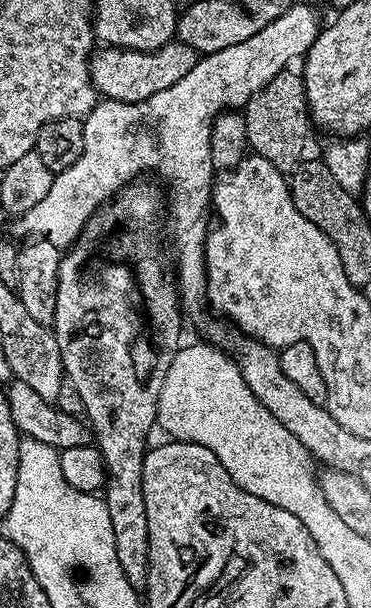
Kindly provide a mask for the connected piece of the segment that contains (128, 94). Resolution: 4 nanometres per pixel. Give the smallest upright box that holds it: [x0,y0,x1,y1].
[90,40,200,103]

